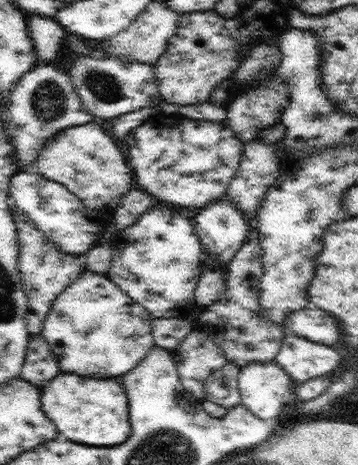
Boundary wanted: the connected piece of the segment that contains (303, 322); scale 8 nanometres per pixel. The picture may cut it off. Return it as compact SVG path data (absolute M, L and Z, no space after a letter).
M321 309L294 311L286 323L289 333L295 333L313 340L314 343L335 345L339 341L339 325L337 319Z

